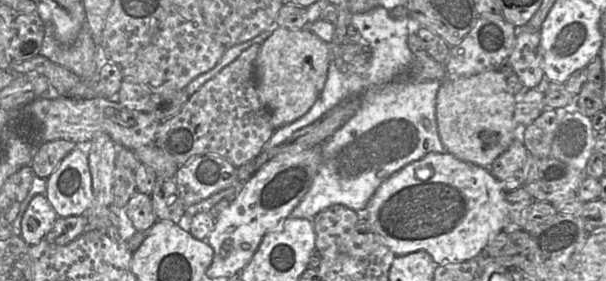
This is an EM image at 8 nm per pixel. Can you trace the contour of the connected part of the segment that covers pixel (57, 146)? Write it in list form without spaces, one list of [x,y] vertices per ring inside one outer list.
[[[61,139],[37,144],[31,164],[34,174],[48,179],[61,161],[76,147],[76,143]]]

